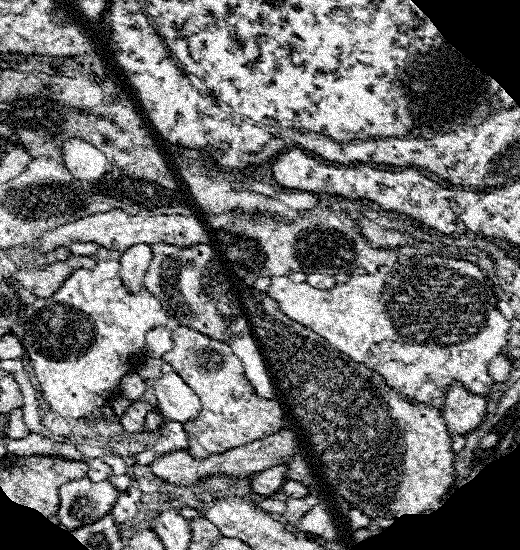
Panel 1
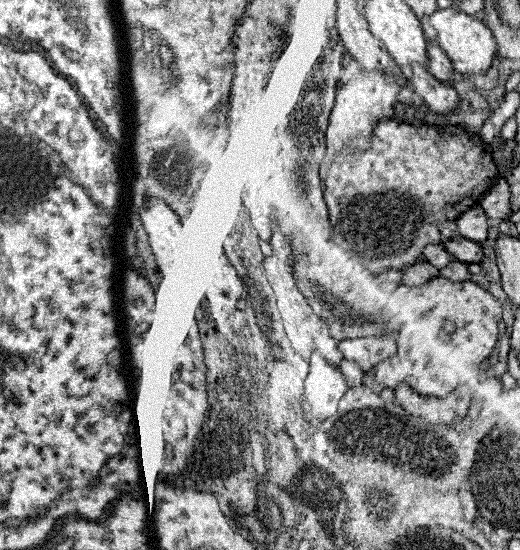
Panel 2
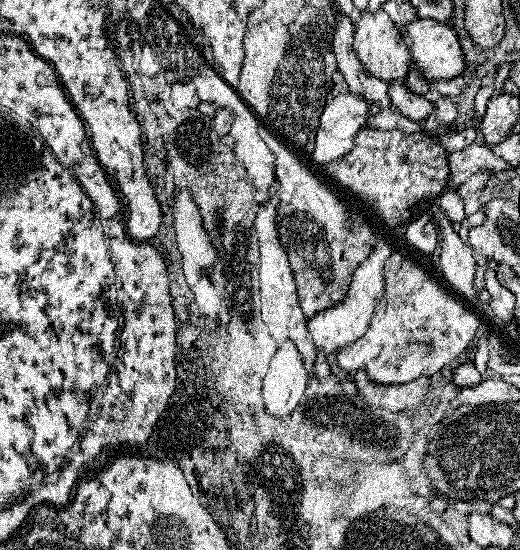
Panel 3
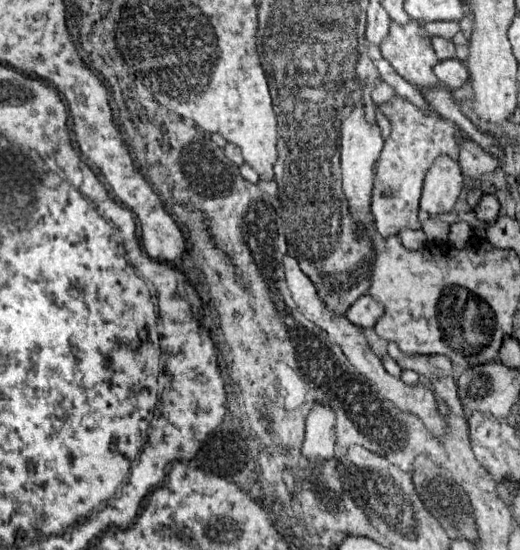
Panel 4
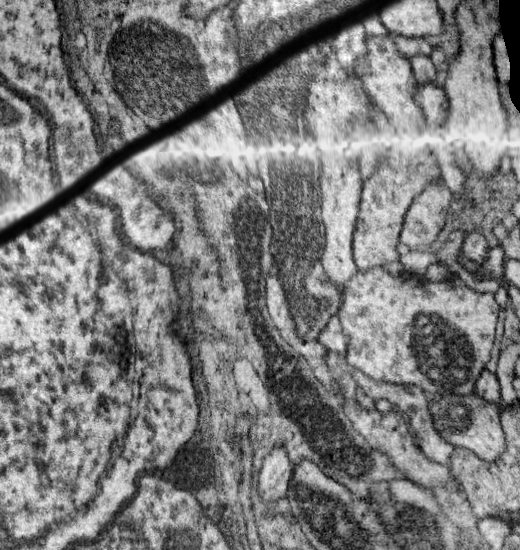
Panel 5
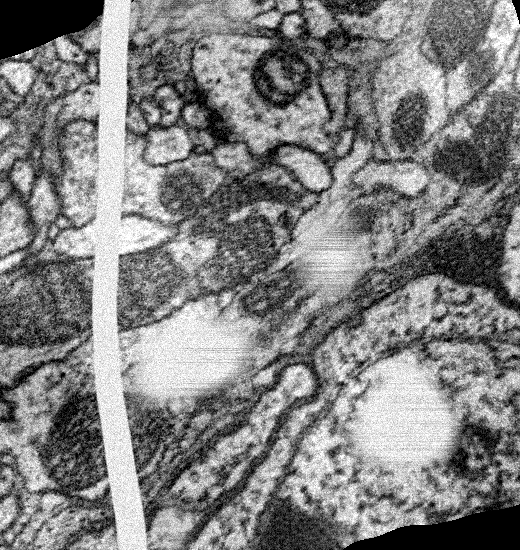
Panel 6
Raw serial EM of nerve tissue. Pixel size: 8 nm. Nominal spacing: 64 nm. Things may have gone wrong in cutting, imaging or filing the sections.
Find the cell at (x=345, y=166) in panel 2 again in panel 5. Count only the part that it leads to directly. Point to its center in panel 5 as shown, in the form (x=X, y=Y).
(x=386, y=197)

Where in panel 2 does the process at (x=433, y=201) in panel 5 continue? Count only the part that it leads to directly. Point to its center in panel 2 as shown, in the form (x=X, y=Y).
(x=435, y=253)

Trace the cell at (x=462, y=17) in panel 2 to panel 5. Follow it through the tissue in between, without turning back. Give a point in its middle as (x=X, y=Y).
(x=412, y=10)

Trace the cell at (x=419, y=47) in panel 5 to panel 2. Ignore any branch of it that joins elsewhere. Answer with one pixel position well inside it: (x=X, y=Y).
(x=491, y=80)

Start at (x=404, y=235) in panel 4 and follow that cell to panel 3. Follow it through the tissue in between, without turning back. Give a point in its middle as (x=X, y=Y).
(x=352, y=321)

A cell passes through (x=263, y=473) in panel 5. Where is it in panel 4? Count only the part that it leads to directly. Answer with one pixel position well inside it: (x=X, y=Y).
(x=320, y=444)

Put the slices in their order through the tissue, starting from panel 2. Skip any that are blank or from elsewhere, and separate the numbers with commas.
2, 3, 6, 1, 4, 5

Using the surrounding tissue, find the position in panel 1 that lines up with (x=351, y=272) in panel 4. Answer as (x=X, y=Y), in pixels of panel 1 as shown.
(x=173, y=277)

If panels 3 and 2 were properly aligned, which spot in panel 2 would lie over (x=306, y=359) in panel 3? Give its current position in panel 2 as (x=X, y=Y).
(x=340, y=379)

